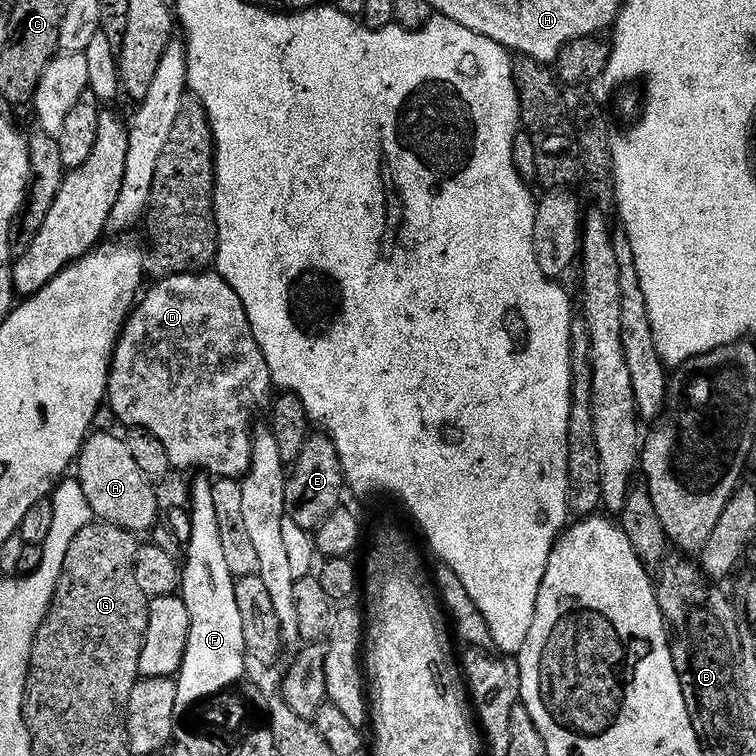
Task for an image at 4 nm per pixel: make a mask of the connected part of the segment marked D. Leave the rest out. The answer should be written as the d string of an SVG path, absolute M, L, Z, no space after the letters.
M215 270L168 276L165 280L155 281L151 286L153 288L149 292L147 289L139 297L138 303L132 309L132 315L125 322L124 329L120 331L120 337L112 355L112 368L108 372L107 407L111 409L112 415L117 421L120 422L121 420L124 423L125 429L141 428L150 434L154 434L154 438L158 438L158 442L162 442L162 446L166 450L166 458L170 458L173 469L179 470L181 468L182 471L188 472L191 468L201 468L204 471L201 473L212 478L240 480L250 470L252 437L254 429L257 427L257 425L255 426L256 415L263 408L265 411L274 399L274 385L270 366L266 366L262 346L258 346L258 338L254 338L254 330L250 326L246 306L242 306L242 298L238 298L238 294L234 294L234 290L230 290L228 283Z

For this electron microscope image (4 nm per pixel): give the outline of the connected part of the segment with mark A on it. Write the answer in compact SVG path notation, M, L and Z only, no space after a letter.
M100 430L89 435L84 442L84 449L78 457L82 494L86 494L86 502L90 502L90 510L97 521L113 524L127 532L151 533L158 523L156 515L160 512L156 492L152 489L155 487L138 470L127 439L120 437L119 440L111 434L111 431Z

